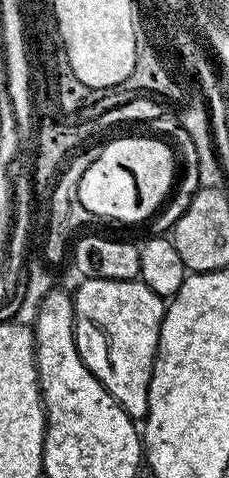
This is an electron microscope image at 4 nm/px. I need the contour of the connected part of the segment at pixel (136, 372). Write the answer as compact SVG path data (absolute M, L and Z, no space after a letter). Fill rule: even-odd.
M83 278L81 282L82 284L79 285L78 292L75 290L72 295L74 300L74 340L76 341L76 349L80 353L84 365L88 365L88 369L98 378L100 385L104 385L104 389L108 389L108 393L112 393L114 400L130 414L131 419L135 421L145 420L146 414L148 413L148 389L150 388L150 382L152 381L154 358L158 352L162 319L166 315L166 303L164 302L163 296L157 295L152 289L148 289L148 285L138 279L108 281L107 279Z

